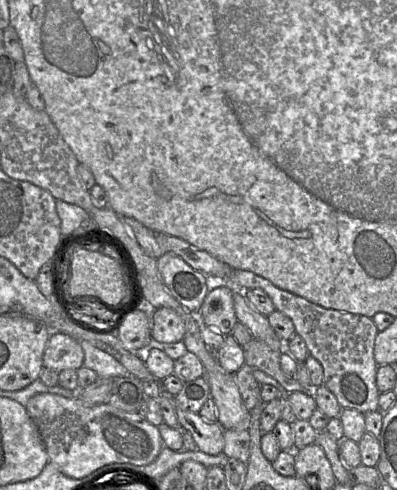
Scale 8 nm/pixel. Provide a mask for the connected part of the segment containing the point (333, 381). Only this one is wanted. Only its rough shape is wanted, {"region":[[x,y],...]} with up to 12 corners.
{"region":[[250,271],[292,320],[343,409],[379,410],[372,318],[324,308]]}

